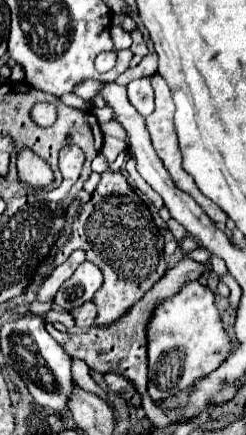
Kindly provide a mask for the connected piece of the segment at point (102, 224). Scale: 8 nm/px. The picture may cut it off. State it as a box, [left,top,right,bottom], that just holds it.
[52,137,168,325]

